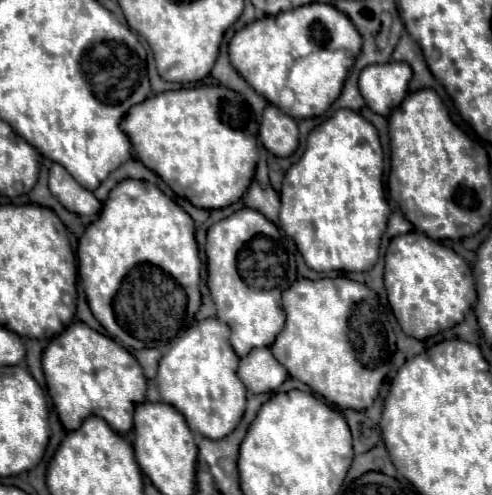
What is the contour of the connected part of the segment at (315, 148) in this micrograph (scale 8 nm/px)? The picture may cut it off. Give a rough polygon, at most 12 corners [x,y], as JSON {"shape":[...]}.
{"shape":[[337,110],[281,186],[317,272],[365,272],[391,208],[375,126]]}

